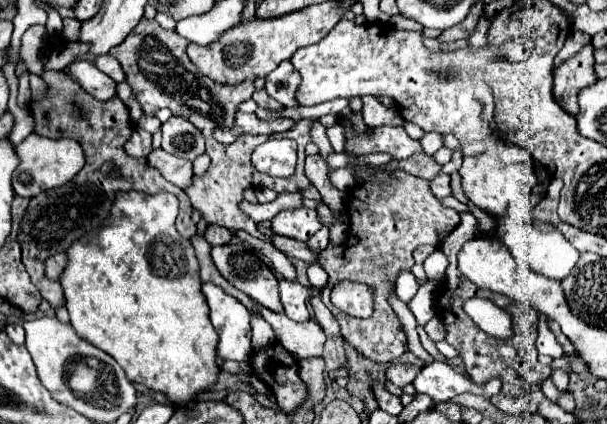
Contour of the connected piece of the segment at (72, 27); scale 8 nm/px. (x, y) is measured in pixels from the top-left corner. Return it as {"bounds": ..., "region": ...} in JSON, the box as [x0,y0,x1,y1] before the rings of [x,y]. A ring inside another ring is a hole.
{"bounds":[64,18,81,41],"region":[[[64,18],[64,40],[65,41],[77,41],[79,37],[79,29],[81,27],[81,21],[77,19]]]}

